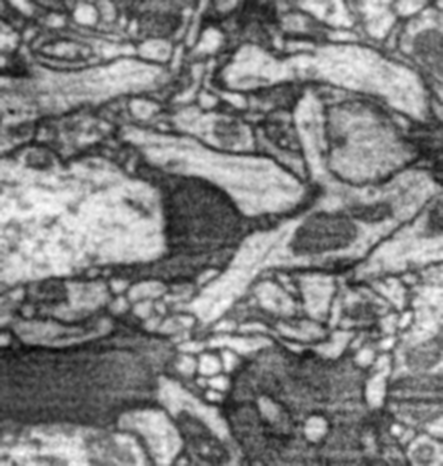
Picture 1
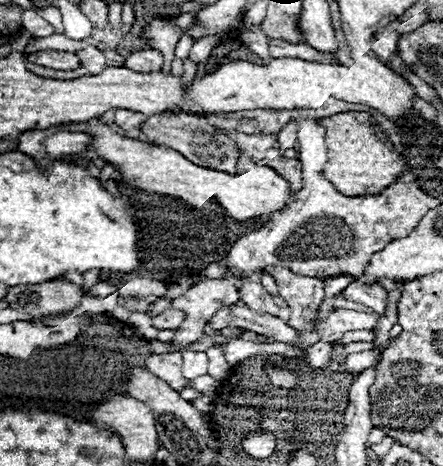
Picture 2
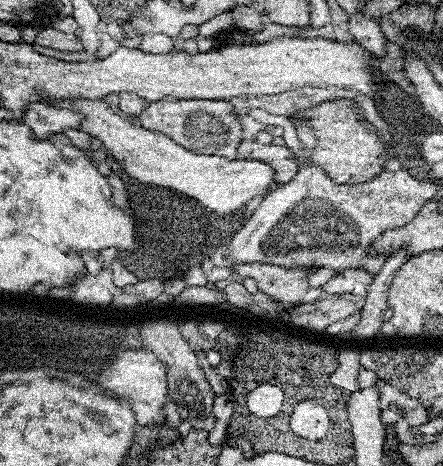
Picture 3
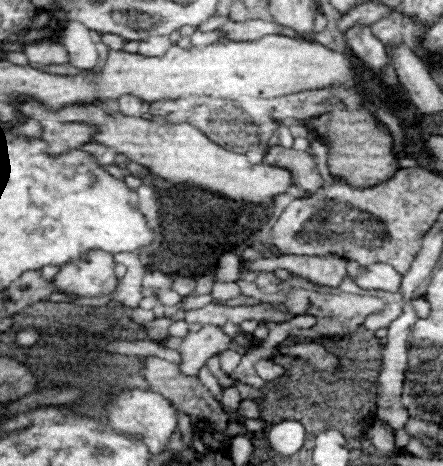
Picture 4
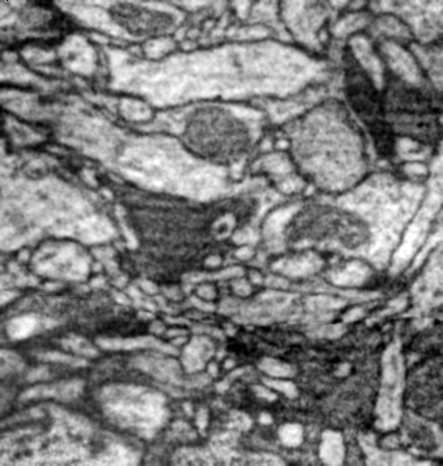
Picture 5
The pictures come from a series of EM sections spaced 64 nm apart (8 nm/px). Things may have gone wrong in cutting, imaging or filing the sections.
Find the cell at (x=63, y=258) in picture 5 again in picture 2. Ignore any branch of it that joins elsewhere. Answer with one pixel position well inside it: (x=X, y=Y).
(x=60, y=297)

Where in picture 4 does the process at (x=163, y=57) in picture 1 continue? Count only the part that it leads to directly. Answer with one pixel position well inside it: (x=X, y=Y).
(x=156, y=46)

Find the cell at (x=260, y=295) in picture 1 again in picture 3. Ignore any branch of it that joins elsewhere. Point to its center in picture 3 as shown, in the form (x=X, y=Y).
(x=236, y=294)

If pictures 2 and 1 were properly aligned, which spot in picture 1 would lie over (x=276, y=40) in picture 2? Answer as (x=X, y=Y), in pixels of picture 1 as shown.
(x=286, y=19)

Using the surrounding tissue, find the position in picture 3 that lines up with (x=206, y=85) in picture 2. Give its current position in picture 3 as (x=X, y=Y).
(x=207, y=70)

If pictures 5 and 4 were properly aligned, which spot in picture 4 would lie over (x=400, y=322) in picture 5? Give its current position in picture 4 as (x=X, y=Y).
(x=399, y=324)

